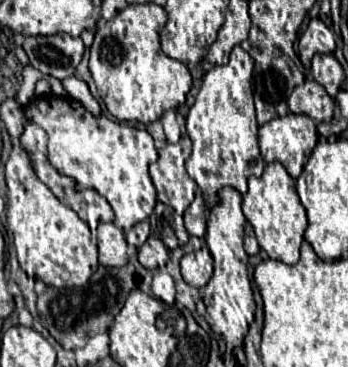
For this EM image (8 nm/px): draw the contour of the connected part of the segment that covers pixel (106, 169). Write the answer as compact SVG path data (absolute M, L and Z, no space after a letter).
M46 94L46 98L34 96L24 106L24 116L46 130L47 157L51 165L62 176L72 178L76 190L94 188L102 194L116 214L118 228L126 232L152 214L157 193L150 180L149 165L158 159L158 152L146 130L114 122L104 114L94 116L78 100L54 94Z

